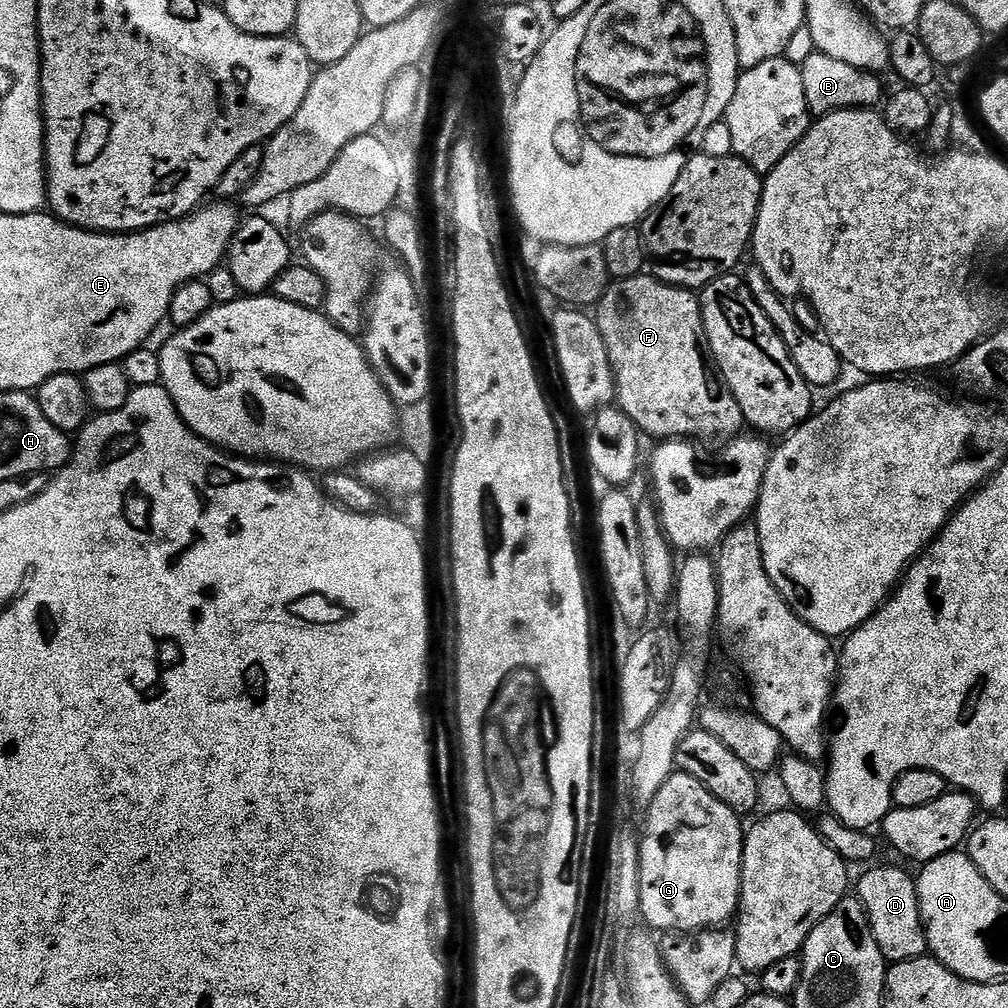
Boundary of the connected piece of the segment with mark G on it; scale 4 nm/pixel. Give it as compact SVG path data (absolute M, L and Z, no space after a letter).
M677 770L646 805L646 812L644 836L639 837L642 920L671 934L720 930L731 925L740 911L746 835L736 809L710 794L698 778Z

